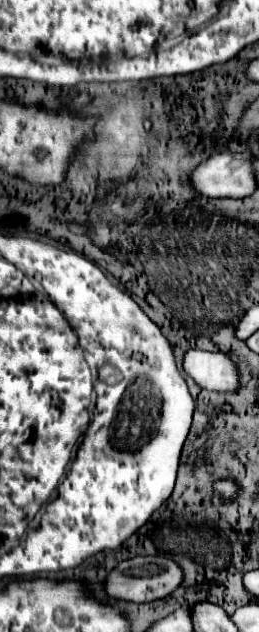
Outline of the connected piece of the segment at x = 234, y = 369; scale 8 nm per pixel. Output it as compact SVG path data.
M189 349L183 357L185 373L203 389L213 393L235 393L239 389L239 367L229 355Z

